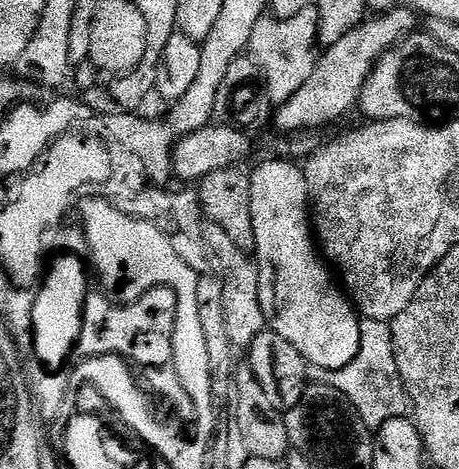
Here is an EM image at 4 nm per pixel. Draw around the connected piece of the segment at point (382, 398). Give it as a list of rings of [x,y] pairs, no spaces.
[[[360,319],[361,346],[357,350],[357,358],[349,362],[341,370],[323,372],[322,383],[333,386],[349,403],[355,407],[355,413],[367,423],[368,428],[377,430],[385,422],[398,416],[407,416],[409,401],[407,391],[401,382],[401,374],[397,370],[397,358],[393,354],[393,338],[391,325],[385,320]]]

